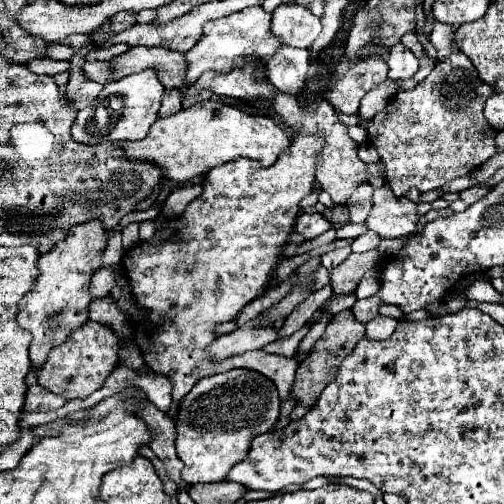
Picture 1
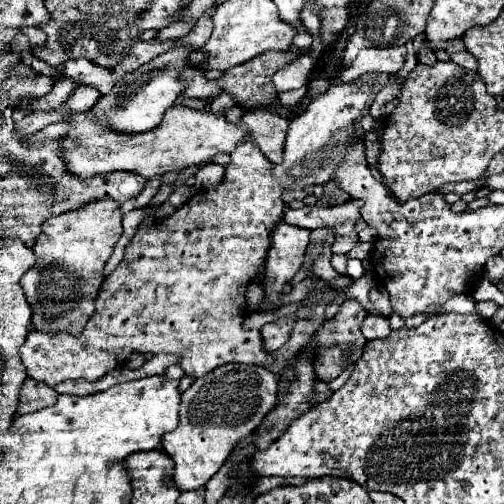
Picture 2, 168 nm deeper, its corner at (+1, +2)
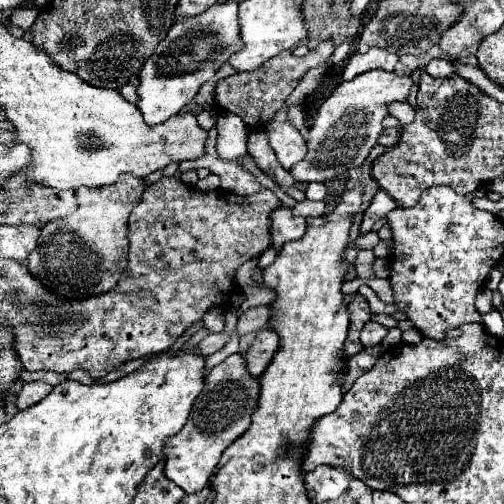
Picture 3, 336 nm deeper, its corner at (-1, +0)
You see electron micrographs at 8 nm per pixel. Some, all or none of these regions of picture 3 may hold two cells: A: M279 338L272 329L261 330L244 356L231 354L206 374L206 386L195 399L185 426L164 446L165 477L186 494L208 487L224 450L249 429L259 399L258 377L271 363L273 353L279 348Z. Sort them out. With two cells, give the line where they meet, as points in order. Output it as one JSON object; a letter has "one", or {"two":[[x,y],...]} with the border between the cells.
{"A":{"two":[[244,356],[245,367],[248,373],[257,377]]}}

